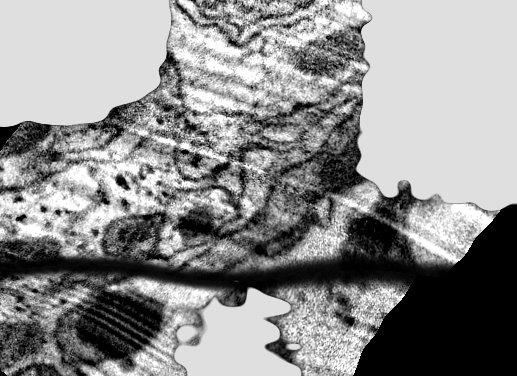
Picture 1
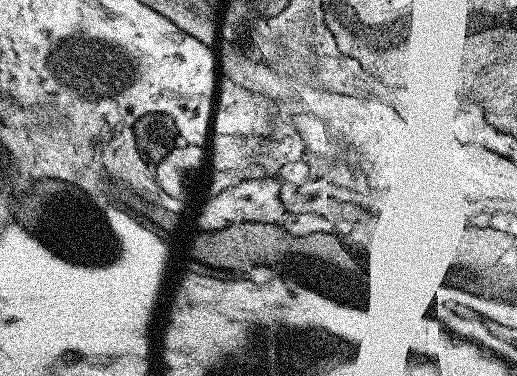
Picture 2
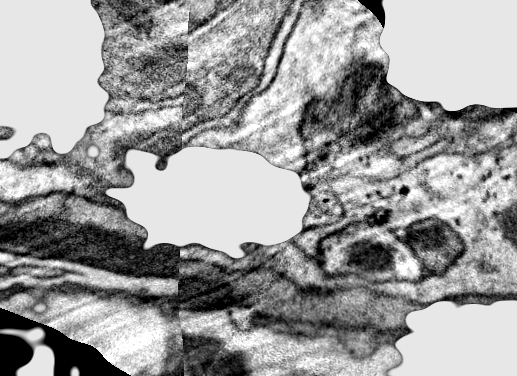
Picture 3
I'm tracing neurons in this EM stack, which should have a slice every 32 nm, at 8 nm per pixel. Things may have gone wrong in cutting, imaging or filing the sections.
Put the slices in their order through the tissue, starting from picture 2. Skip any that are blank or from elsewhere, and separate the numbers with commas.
2, 1, 3

